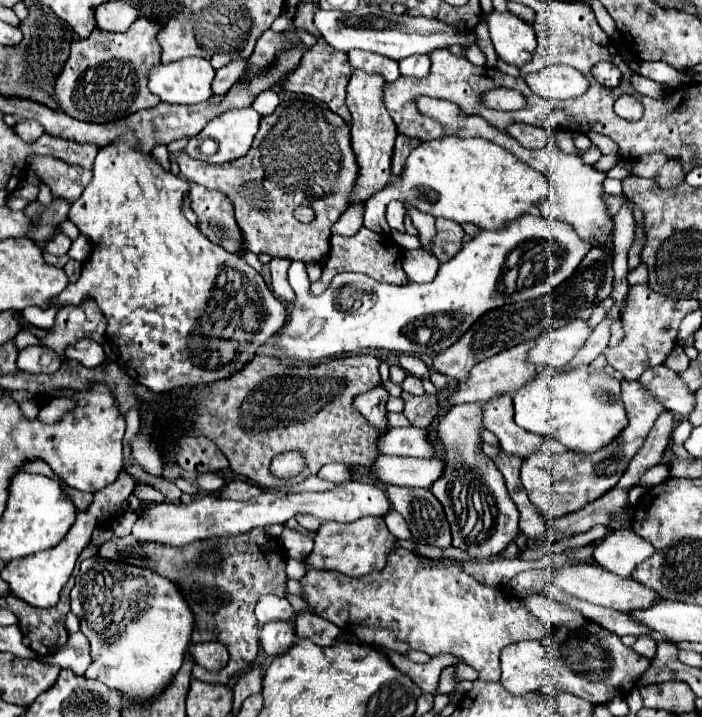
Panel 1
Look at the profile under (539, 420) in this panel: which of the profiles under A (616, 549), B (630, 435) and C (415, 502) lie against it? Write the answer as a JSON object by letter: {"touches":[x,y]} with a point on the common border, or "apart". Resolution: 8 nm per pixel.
{"A":"apart","B":{"touches":[601,446]},"C":"apart"}

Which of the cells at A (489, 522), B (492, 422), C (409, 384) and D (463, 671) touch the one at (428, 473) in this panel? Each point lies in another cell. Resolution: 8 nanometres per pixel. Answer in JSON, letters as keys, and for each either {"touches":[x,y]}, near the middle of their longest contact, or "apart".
{"A":{"touches":[442,475]},"B":"apart","C":"apart","D":"apart"}

